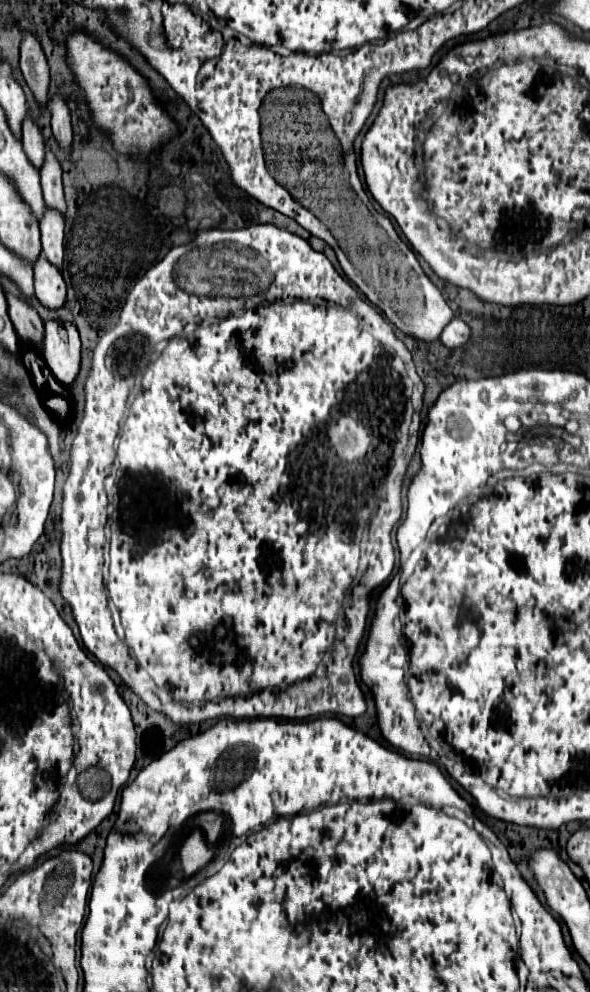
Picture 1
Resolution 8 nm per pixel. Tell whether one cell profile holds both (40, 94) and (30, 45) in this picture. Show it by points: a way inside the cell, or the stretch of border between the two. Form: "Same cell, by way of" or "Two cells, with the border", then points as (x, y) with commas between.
Same cell, by way of (41, 69)

